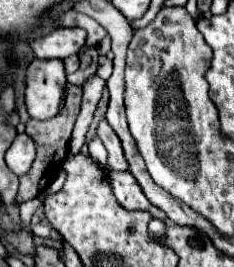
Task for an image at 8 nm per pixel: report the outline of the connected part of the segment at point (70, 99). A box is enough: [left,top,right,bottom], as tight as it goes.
[16,84,82,204]

